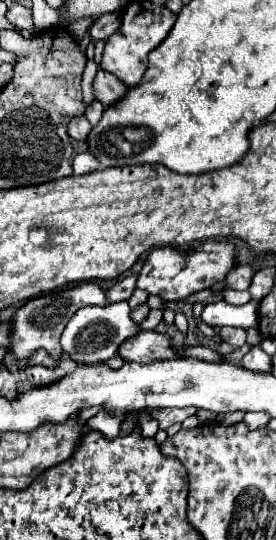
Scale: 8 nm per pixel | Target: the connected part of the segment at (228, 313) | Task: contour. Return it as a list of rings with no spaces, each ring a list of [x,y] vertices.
[[[219,300],[215,304],[207,304],[203,308],[201,318],[209,326],[237,326],[237,328],[257,328],[259,326],[259,302],[251,300],[243,306],[227,304],[225,300]]]

